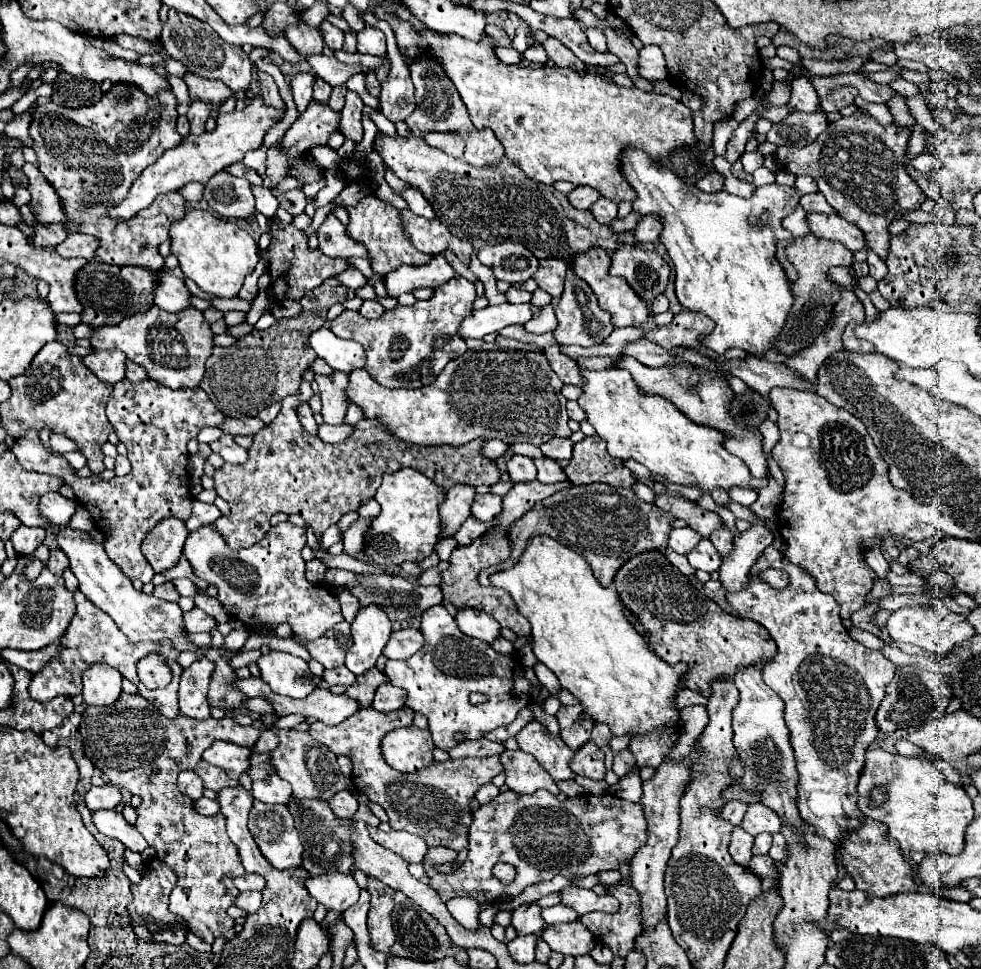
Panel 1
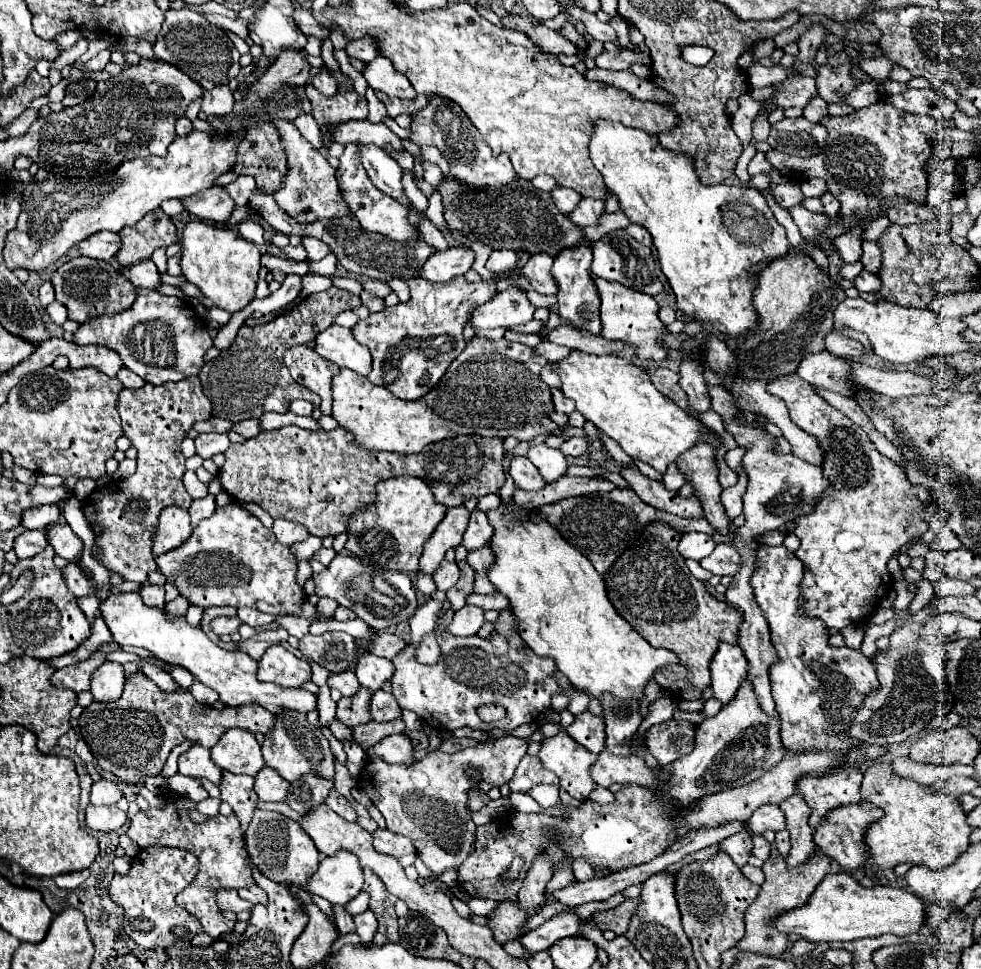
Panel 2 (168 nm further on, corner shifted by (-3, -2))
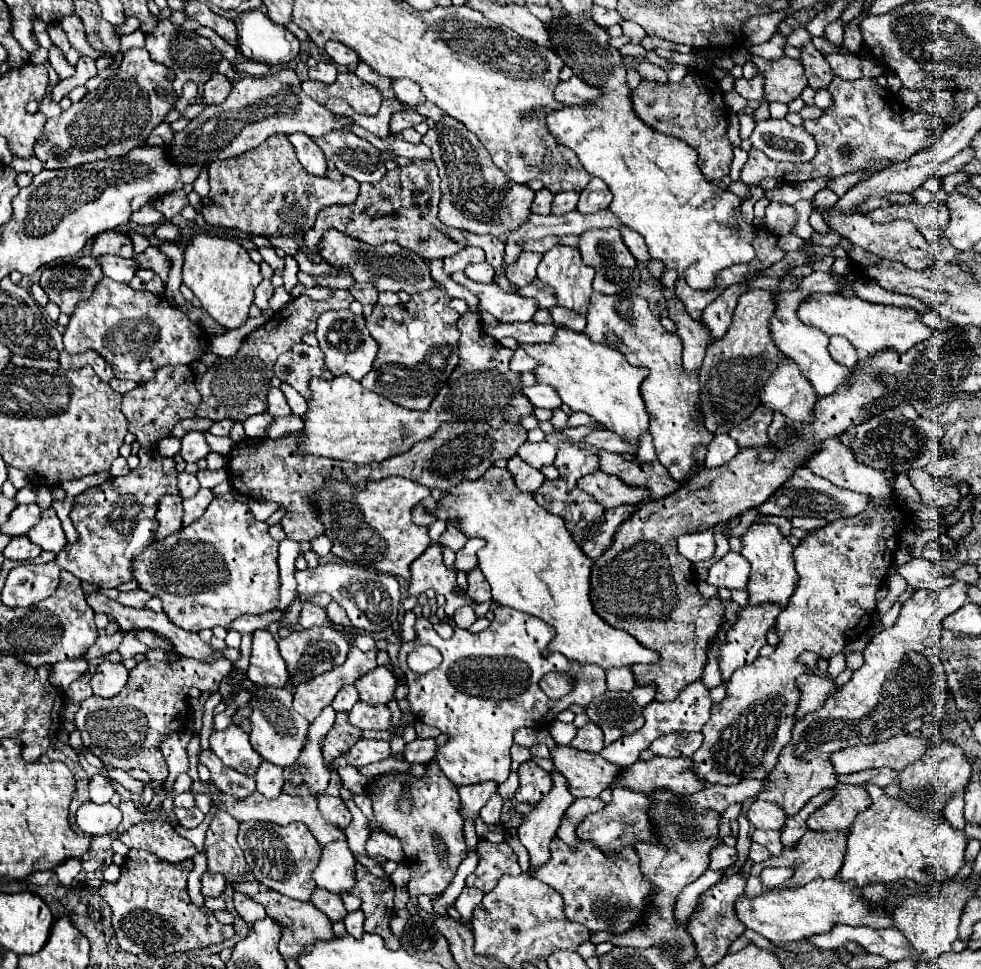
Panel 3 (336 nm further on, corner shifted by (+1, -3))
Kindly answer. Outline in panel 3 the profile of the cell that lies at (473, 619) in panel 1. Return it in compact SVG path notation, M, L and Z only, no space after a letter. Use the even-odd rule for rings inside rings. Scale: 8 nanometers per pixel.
M464 605L464 607L456 609L454 615L452 615L454 625L460 627L460 629L468 629L476 619L478 619L478 617L476 617L476 613L474 613L474 609L472 609L470 605Z

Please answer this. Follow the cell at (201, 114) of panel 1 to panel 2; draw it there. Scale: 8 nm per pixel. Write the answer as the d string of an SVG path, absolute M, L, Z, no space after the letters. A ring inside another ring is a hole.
M218 86L206 90L202 96L202 112L206 116L228 116L234 106L234 96L228 86Z

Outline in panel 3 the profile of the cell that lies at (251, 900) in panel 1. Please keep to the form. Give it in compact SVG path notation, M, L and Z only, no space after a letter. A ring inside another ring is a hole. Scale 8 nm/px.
M206 871L202 875L202 895L208 895L208 897L220 897L222 891L224 891L224 877L222 875L212 875L210 871Z

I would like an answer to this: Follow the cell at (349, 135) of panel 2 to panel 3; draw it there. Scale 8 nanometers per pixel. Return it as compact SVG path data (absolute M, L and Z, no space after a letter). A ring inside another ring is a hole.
M282 69L276 75L268 75L268 77L244 77L244 79L236 81L232 93L222 103L218 103L218 105L206 105L204 111L198 117L194 117L182 131L174 133L174 139L166 147L168 149L166 155L168 155L168 159L172 163L178 163L178 165L188 165L188 163L208 165L208 163L218 161L218 159L232 159L236 155L242 155L244 151L250 151L252 147L258 147L264 139L268 139L274 133L286 133L286 135L290 135L290 133L300 131L300 133L318 137L318 135L324 135L326 131L332 131L332 129L346 129L346 123L354 123L354 121L348 119L348 117L344 117L344 115L330 113L320 103L316 103L314 99L310 99L300 89L298 75L292 69Z

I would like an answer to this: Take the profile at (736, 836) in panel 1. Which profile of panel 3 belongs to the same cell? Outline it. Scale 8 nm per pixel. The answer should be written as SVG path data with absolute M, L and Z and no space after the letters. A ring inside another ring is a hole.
M720 843L720 847L714 849L712 855L710 855L710 869L712 869L712 871L726 869L726 867L730 867L736 859L738 859L738 851L736 851L734 847L728 847L728 845Z

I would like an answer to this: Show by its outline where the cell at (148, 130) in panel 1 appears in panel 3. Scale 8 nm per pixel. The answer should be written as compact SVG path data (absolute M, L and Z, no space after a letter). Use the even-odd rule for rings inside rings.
M128 49L110 79L96 91L86 93L82 101L74 103L58 117L46 121L42 139L34 145L36 157L42 159L46 169L64 169L110 157L124 157L134 147L142 147L150 131L162 123L176 103L166 71L168 67L152 61L146 49Z

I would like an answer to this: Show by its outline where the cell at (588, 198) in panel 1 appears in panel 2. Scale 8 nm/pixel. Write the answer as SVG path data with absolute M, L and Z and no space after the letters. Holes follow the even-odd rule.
M556 188L552 190L552 198L554 198L554 204L558 206L558 210L562 210L564 214L570 214L578 202L584 198L582 194L578 194L576 190L570 190L570 188Z

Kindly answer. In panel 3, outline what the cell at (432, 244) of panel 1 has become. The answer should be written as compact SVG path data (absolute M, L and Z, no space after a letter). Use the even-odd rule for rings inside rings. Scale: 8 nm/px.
M272 135L262 145L226 161L214 161L208 165L210 171L210 201L212 205L206 205L202 209L202 219L208 225L214 227L232 227L238 231L244 231L248 235L280 235L288 237L294 233L304 233L314 227L316 215L320 209L332 205L332 203L354 203L358 195L358 183L350 177L346 177L342 183L334 183L330 179L318 179L310 177L304 167L298 163L294 155L294 147L290 147L290 141L286 135Z

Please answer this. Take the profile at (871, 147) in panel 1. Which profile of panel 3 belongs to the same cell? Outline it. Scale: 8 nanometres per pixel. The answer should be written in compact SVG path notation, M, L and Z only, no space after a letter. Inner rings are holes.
M834 77L826 91L830 91L834 103L824 109L822 117L806 119L804 129L814 135L818 153L808 163L778 163L766 157L758 149L748 151L748 161L742 167L740 181L746 185L760 185L762 179L774 177L784 183L800 183L816 177L840 177L848 171L866 169L878 161L890 159L900 163L902 159L910 159L910 155L926 149L930 145L932 131L938 125L938 117L930 113L912 113L904 107L898 97L876 83L876 79L856 79L844 81ZM888 95L888 97L886 97Z

